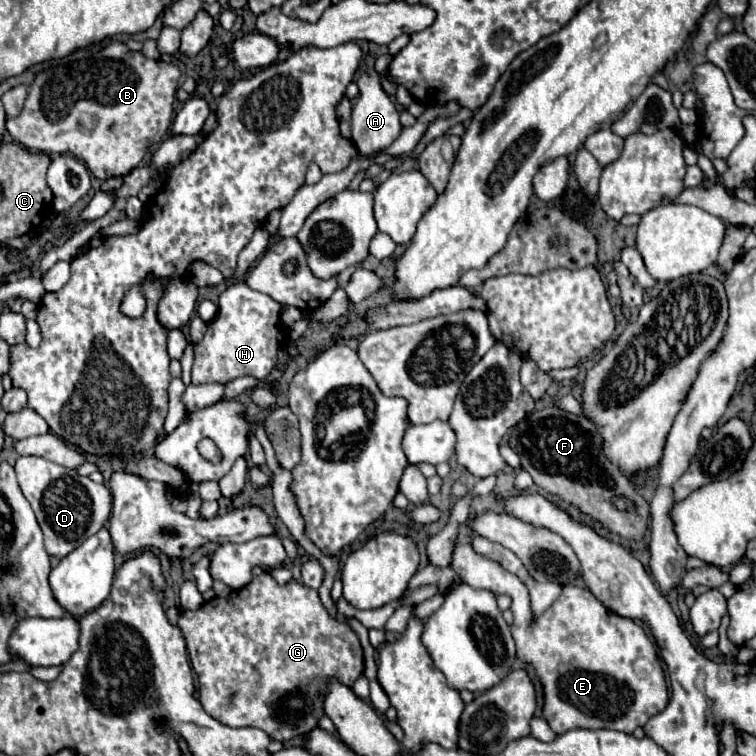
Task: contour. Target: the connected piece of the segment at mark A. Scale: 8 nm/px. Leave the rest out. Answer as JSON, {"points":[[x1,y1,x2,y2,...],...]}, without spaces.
{"points":[[376,71,362,73,356,83,360,87,360,95,356,97,354,107,352,107,352,119,350,119,352,141,354,141,356,149,360,149,362,153,374,153,378,149,386,149,398,139,398,135,402,131,398,111,396,111,392,99,384,93,384,89,380,85,380,75]]}

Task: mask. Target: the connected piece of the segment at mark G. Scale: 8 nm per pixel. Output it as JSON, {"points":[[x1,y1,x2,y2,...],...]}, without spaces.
{"points":[[264,571,258,577,254,577,254,581,248,583,246,587,242,587,238,591,232,591,226,599,214,597,212,601,206,601,196,611,182,611,178,627,180,627,180,631,182,631,184,639,186,639,188,657,190,657,192,669,196,671,198,681,200,681,198,693,200,693,200,703,202,703,204,711,208,715,212,715,214,719,218,719,220,723,230,725,230,727,258,727,264,733,268,733,270,739,276,739,276,741,282,741,282,743,288,743,288,741,298,739,298,737,304,737,312,729,318,727,320,717,324,717,324,699,326,699,326,693,328,693,328,681,330,679,336,679,338,683,342,683,346,687,352,687,354,681,364,673,364,653,362,653,362,645,360,645,358,635,350,629,348,623,330,617,330,613,326,611,326,607,322,605,320,597,318,597,318,591,314,591,310,587,304,587,296,579,288,581,286,585,278,585,268,571]]}

